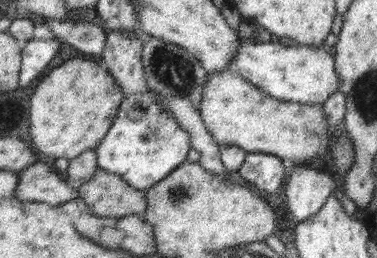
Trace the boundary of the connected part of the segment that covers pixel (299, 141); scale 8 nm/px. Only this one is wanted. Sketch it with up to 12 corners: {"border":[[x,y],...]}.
{"border":[[228,69],[199,106],[216,144],[326,160],[322,105],[281,101]]}

